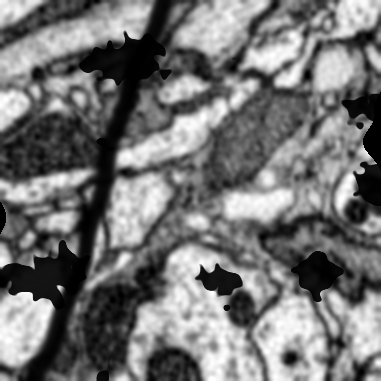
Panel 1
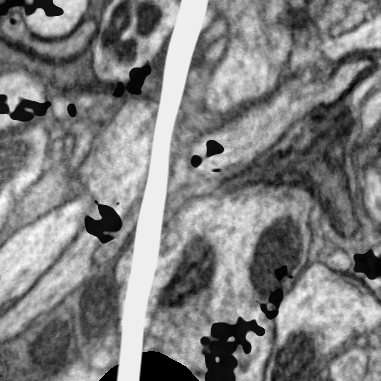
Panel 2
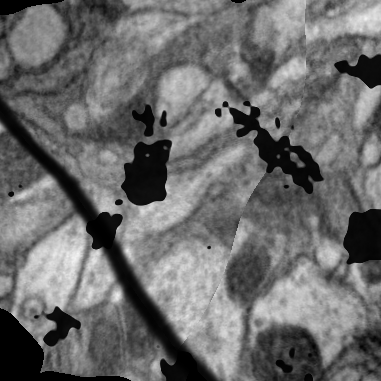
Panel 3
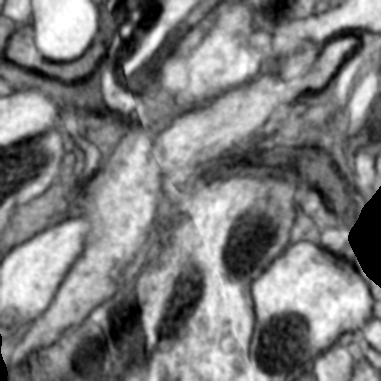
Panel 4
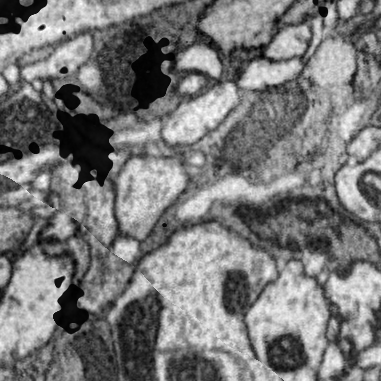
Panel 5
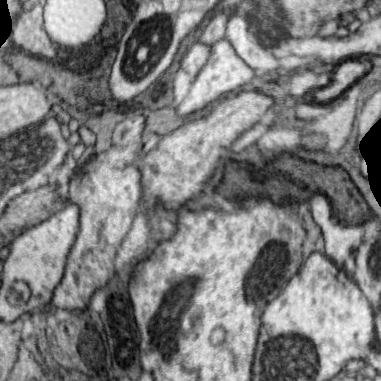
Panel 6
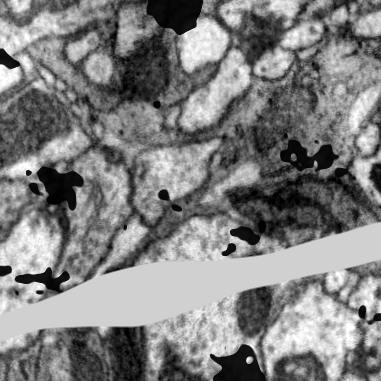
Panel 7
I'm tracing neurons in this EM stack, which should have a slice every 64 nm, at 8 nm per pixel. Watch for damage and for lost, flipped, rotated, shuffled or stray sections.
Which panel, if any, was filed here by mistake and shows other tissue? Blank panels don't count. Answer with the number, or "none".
none

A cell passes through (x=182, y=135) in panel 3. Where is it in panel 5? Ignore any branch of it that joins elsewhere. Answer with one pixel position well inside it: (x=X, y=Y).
(x=194, y=119)

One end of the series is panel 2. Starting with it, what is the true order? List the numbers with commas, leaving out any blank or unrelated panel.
2, 4, 6, 3, 7, 5, 1

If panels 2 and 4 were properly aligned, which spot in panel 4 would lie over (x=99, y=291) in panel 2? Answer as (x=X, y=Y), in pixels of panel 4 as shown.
(x=123, y=308)

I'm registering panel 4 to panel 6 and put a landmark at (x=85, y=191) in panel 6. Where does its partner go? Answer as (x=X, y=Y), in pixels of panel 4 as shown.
(x=89, y=208)

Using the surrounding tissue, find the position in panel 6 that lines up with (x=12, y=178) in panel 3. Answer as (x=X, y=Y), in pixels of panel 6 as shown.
(x=7, y=176)

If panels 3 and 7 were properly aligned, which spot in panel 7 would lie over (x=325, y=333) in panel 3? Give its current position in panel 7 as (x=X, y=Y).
(x=330, y=350)

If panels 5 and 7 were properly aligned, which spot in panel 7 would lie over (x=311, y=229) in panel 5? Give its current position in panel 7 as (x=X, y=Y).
(x=322, y=222)

